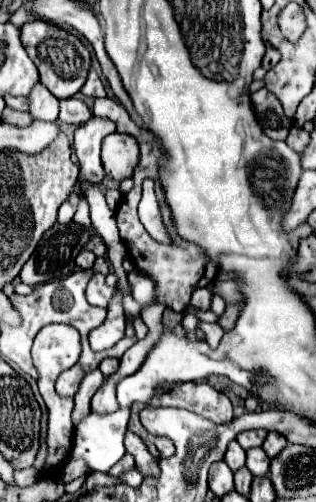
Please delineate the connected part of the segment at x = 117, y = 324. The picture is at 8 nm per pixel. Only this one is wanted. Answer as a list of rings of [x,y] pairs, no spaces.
[[[115,290],[115,296],[109,302],[109,314],[101,328],[95,328],[89,334],[91,350],[101,352],[115,346],[125,336],[125,312],[123,312],[123,290]]]

